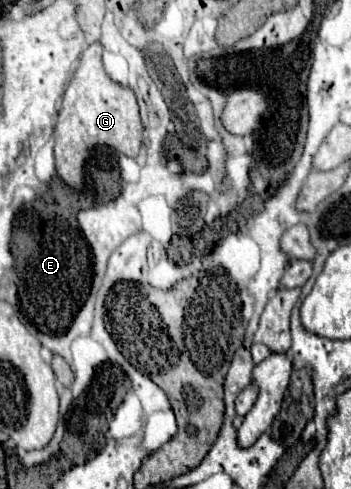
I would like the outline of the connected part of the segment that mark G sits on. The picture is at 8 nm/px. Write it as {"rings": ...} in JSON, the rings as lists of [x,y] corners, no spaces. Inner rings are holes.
{"rings":[[[94,42],[82,52],[80,64],[66,86],[58,112],[58,124],[54,128],[56,172],[68,186],[76,190],[84,186],[84,162],[88,158],[88,150],[98,144],[112,146],[122,154],[136,158],[142,148],[142,122],[134,92],[114,82],[106,70],[102,70],[102,44]]]}

